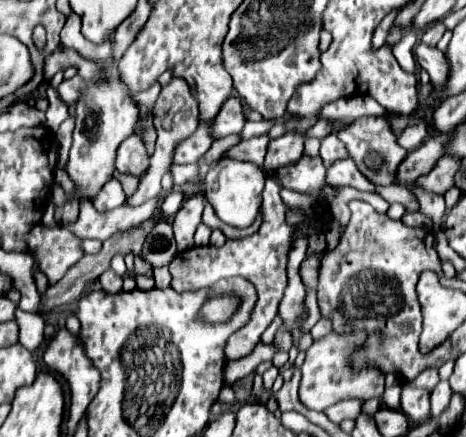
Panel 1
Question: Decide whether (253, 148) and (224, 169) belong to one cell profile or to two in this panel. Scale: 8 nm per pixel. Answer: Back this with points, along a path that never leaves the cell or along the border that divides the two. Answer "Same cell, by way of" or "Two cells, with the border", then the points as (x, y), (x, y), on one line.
Two cells, with the border (221, 158), (230, 158), (231, 160), (237, 162), (248, 162), (254, 165), (263, 166)

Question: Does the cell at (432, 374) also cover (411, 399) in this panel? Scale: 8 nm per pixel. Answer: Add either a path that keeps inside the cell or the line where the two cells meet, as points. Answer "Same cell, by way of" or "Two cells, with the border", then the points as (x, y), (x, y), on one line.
Two cells, with the border (407, 383), (412, 387), (426, 389), (426, 391), (431, 392)

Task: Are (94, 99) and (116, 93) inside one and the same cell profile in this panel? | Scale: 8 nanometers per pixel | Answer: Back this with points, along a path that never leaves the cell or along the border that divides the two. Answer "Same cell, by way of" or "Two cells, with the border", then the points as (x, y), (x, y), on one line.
Same cell, by way of (105, 99)

